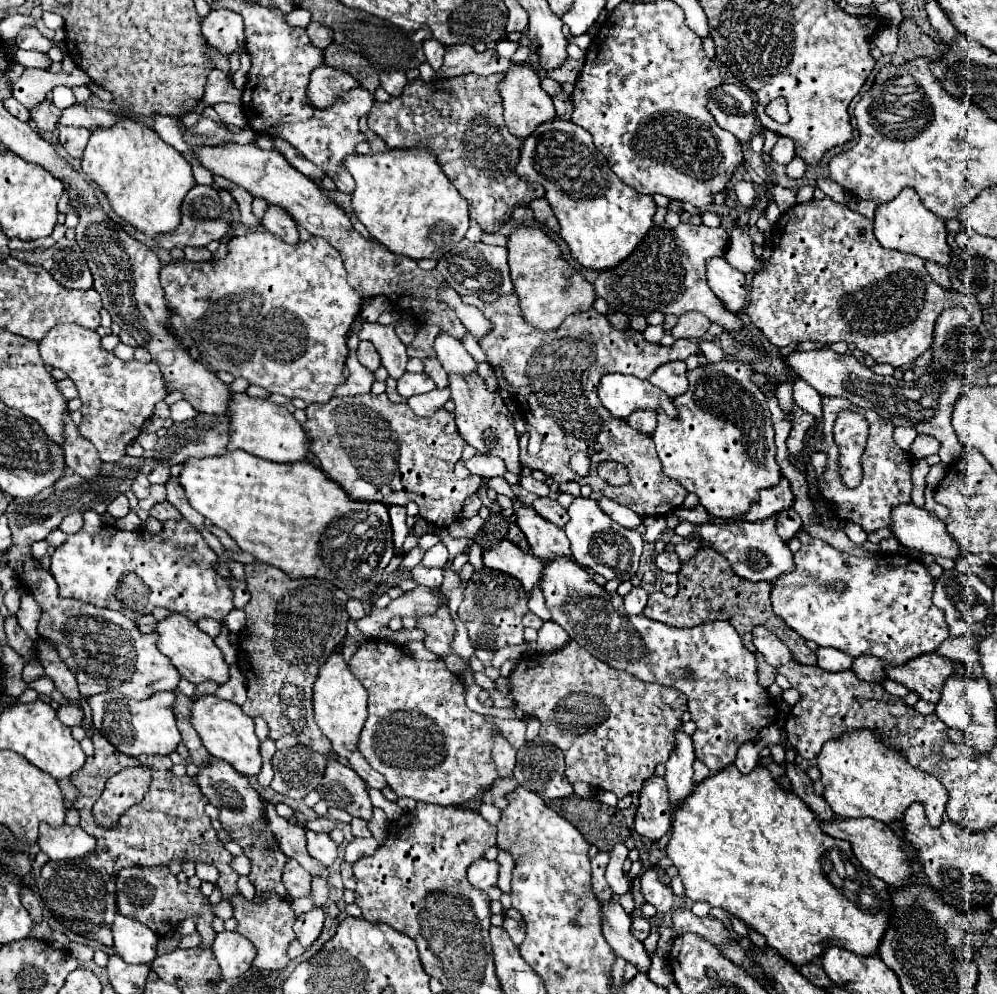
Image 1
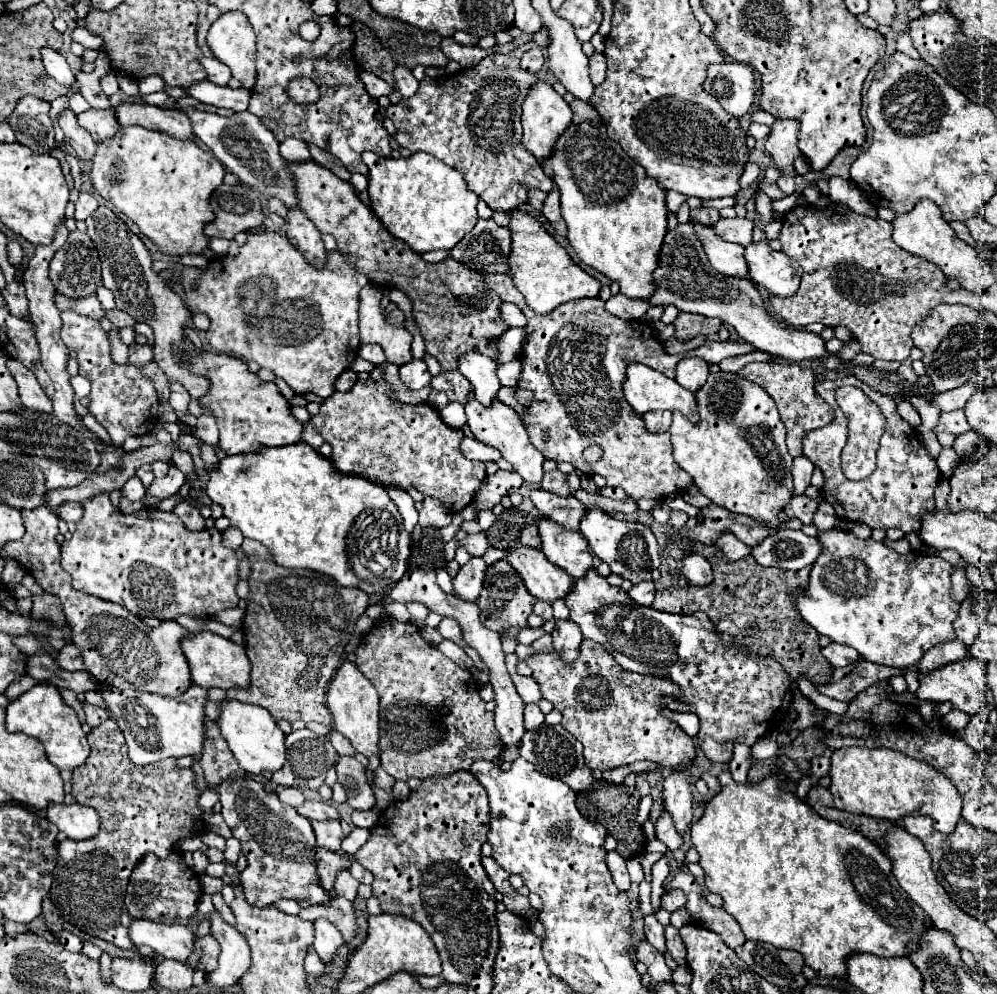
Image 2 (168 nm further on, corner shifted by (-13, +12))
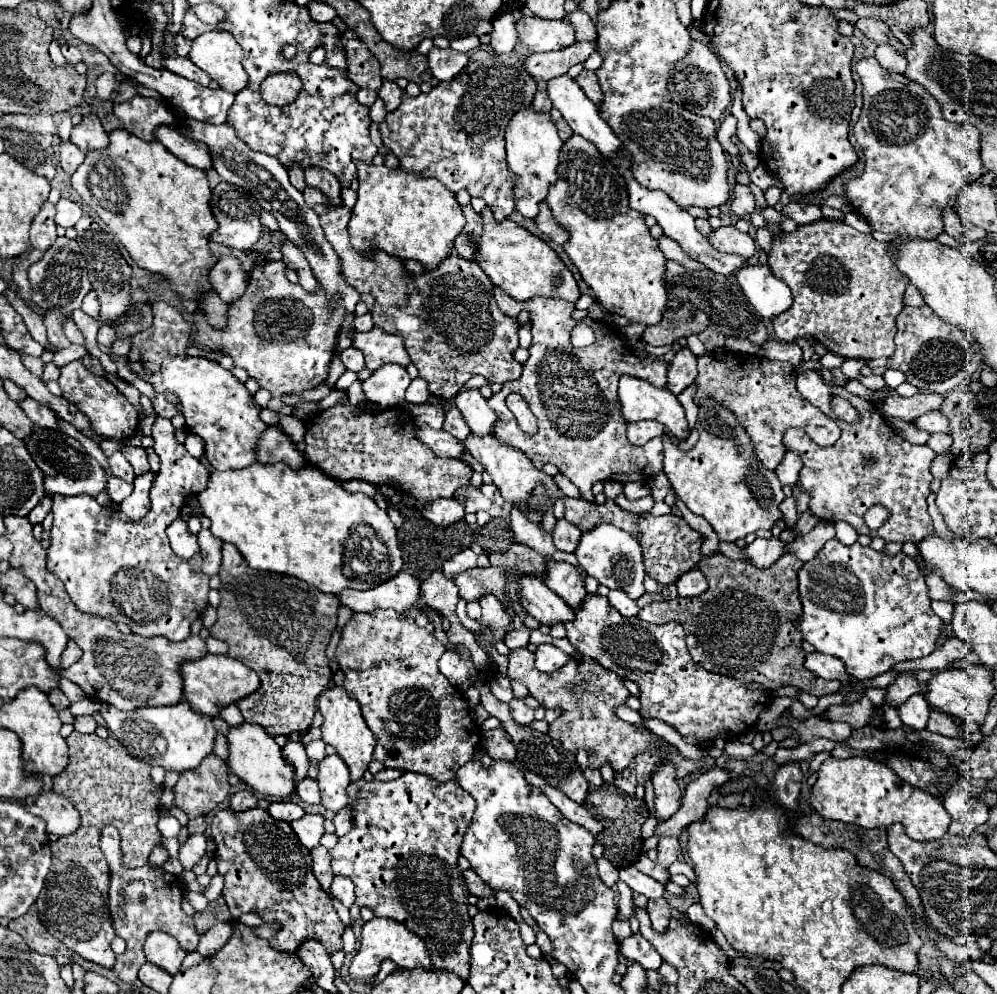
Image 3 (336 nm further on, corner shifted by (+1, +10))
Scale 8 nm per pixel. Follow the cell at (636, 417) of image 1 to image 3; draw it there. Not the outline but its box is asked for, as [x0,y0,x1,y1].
[628,420,664,446]

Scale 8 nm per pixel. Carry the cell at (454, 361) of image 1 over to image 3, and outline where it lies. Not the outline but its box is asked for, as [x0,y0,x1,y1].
[456,390,498,436]

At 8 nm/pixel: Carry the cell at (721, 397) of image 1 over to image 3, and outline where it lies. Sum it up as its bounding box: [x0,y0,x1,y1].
[664,400,784,542]

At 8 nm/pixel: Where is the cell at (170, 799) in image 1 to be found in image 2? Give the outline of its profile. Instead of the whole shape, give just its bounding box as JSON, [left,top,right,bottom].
[50,720,202,950]

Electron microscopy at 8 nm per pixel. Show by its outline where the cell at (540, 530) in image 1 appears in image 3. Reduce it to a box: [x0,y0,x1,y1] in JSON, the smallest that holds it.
[544,560,588,610]

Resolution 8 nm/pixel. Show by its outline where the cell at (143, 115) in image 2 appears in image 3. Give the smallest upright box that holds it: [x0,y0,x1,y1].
[156,126,212,170]

